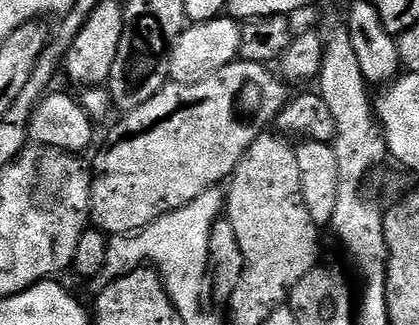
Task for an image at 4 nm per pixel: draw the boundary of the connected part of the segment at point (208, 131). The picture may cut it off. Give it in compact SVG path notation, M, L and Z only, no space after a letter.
M246 61L233 62L225 69L217 72L217 74L205 77L205 81L197 81L196 83L167 82L157 94L149 97L149 101L145 101L145 105L126 112L120 118L123 120L115 127L115 140L96 157L95 167L93 163L93 174L91 176L90 222L98 230L107 232L108 236L130 235L136 231L143 230L150 223L157 222L162 215L168 215L185 205L189 205L189 201L201 197L201 193L218 188L224 181L230 180L232 173L237 169L237 165L243 160L243 154L253 145L255 138L264 129L270 128L267 127L270 123L272 126L278 120L279 114L283 111L283 107L289 101L287 90L289 90L288 84L270 66L261 63L248 63Z

